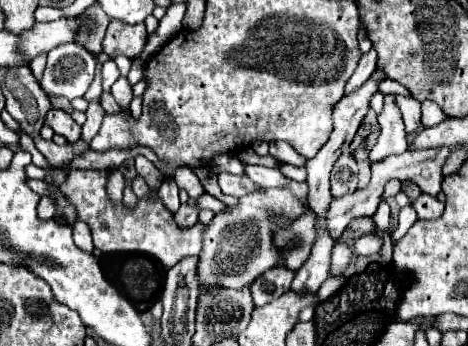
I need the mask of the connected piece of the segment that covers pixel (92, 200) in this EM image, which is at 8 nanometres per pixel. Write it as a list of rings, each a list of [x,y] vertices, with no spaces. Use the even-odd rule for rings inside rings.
[[[74,170],[66,177],[66,185],[58,187],[60,193],[66,197],[66,201],[76,209],[76,219],[84,221],[90,227],[92,241],[94,241],[94,247],[98,251],[102,251],[102,253],[146,253],[146,255],[156,257],[160,263],[164,263],[166,269],[174,267],[184,257],[200,253],[200,249],[202,249],[202,233],[204,233],[202,223],[196,223],[192,229],[180,229],[174,223],[172,213],[160,201],[156,189],[152,189],[148,199],[138,199],[134,209],[126,207],[124,203],[112,203],[108,199],[108,193],[106,193],[108,177],[109,172],[107,170]]]

